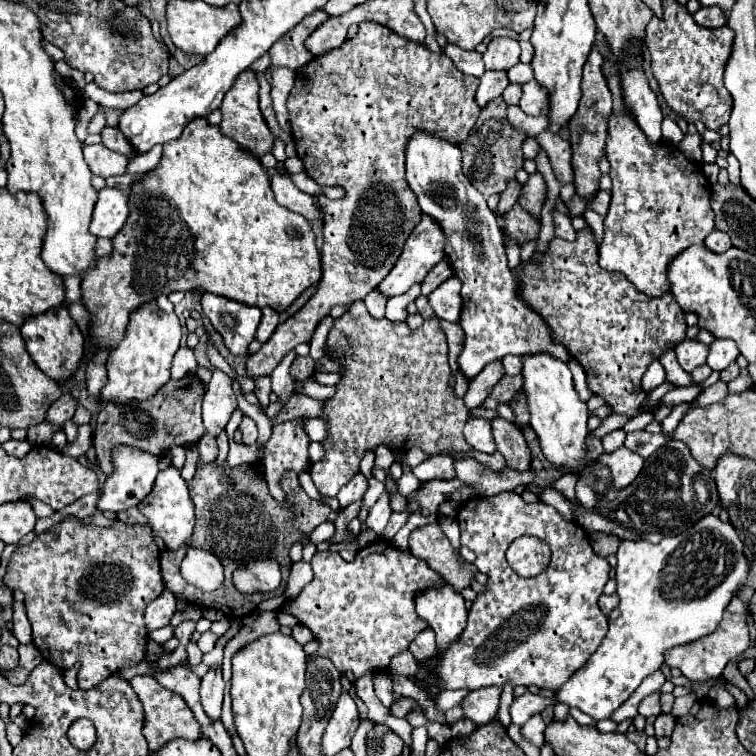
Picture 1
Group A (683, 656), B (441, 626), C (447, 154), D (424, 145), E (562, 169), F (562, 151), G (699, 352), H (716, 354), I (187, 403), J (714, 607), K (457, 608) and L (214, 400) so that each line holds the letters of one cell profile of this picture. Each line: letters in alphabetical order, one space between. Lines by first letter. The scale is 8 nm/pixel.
A
B K
C D
E F
G
H
I
J
L

